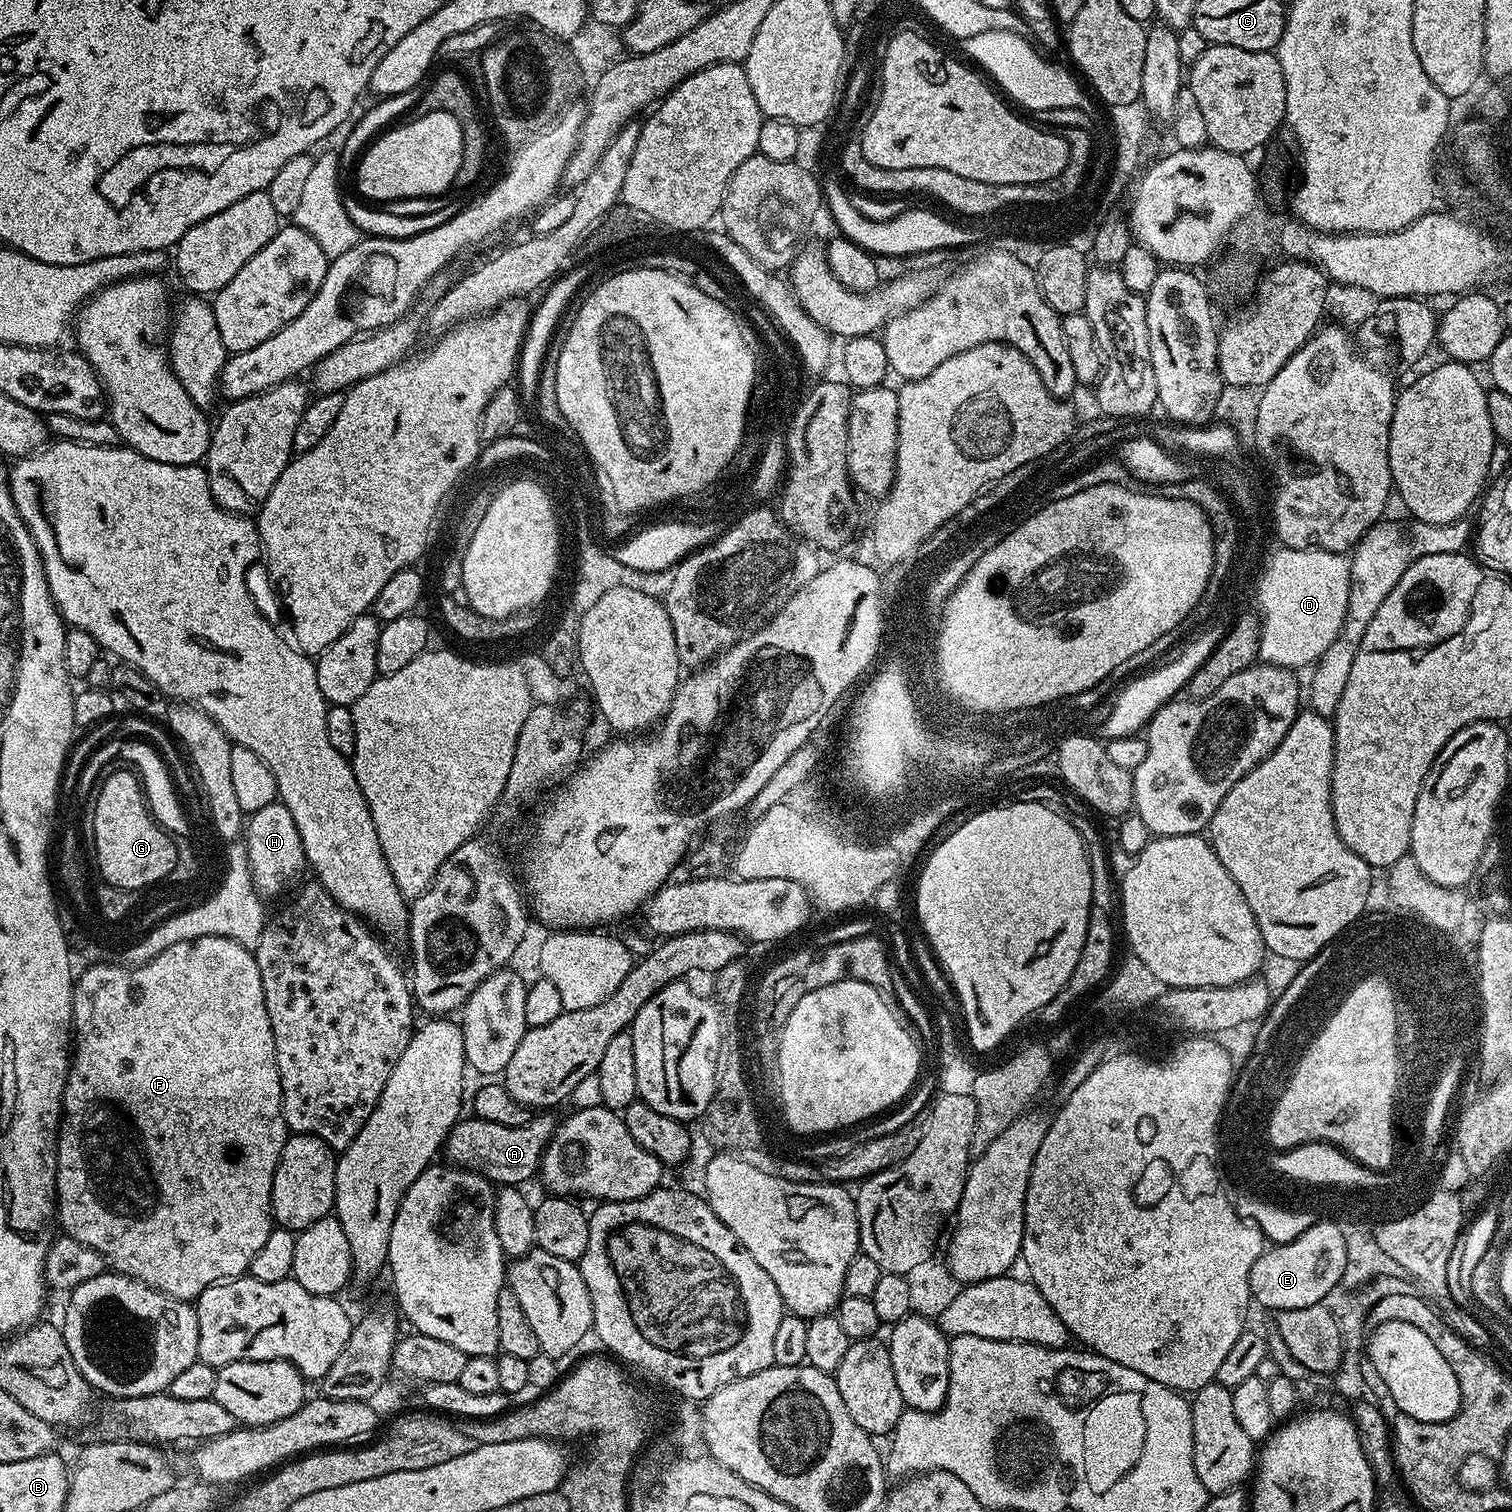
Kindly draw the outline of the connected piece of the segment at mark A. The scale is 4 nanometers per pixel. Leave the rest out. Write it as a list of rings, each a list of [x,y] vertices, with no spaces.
[[[536,1114],[527,1124],[511,1128],[498,1126],[498,1122],[486,1122],[475,1118],[461,1119],[450,1130],[442,1149],[445,1156],[455,1167],[471,1168],[481,1172],[496,1186],[524,1186],[531,1176],[540,1171],[540,1159],[544,1148],[555,1132],[558,1120],[552,1114]]]

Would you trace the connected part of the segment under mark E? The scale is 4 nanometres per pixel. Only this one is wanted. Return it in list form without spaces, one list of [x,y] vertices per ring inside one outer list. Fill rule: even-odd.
[[[1321,1219],[1312,1224],[1306,1234],[1298,1234],[1294,1242],[1272,1244],[1254,1262],[1250,1270],[1251,1299],[1273,1313],[1297,1310],[1324,1301],[1344,1279],[1346,1266],[1345,1229],[1331,1219]]]

